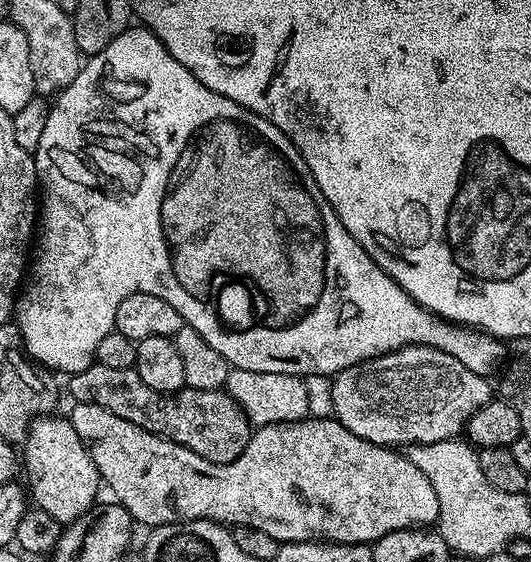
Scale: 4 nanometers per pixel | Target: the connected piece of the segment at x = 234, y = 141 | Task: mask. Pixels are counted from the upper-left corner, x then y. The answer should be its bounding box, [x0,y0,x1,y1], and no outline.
[16,26,503,378]

